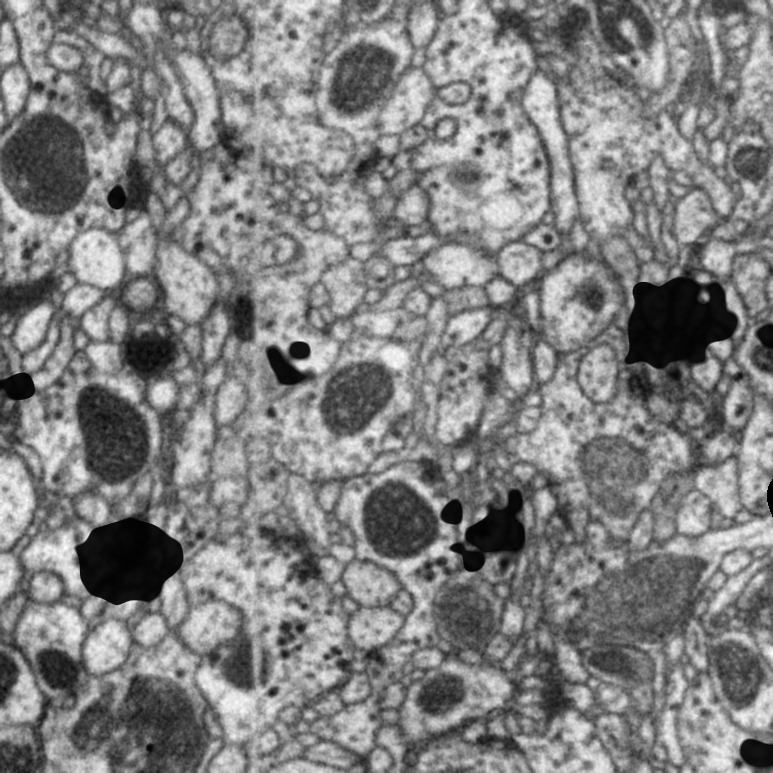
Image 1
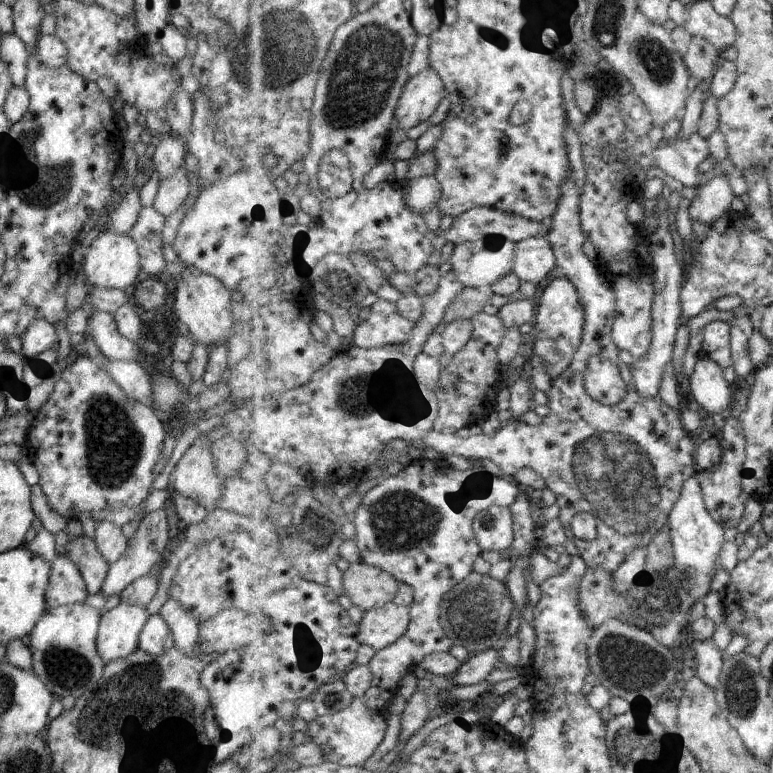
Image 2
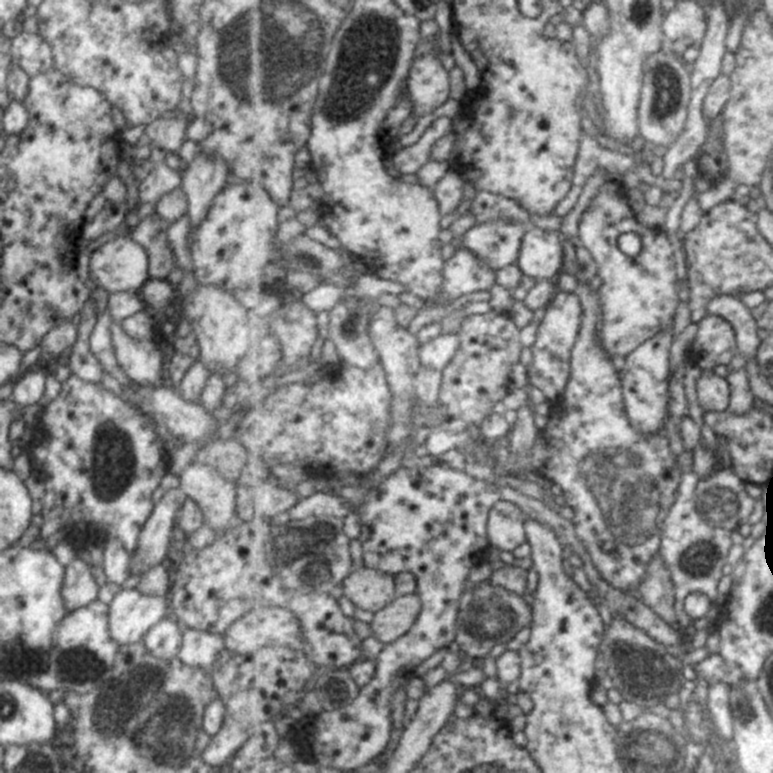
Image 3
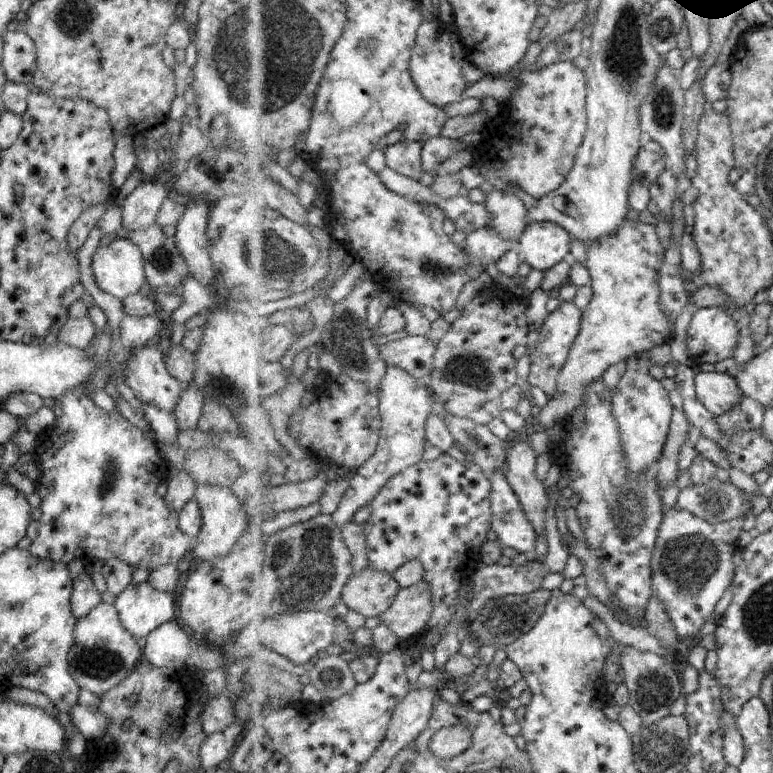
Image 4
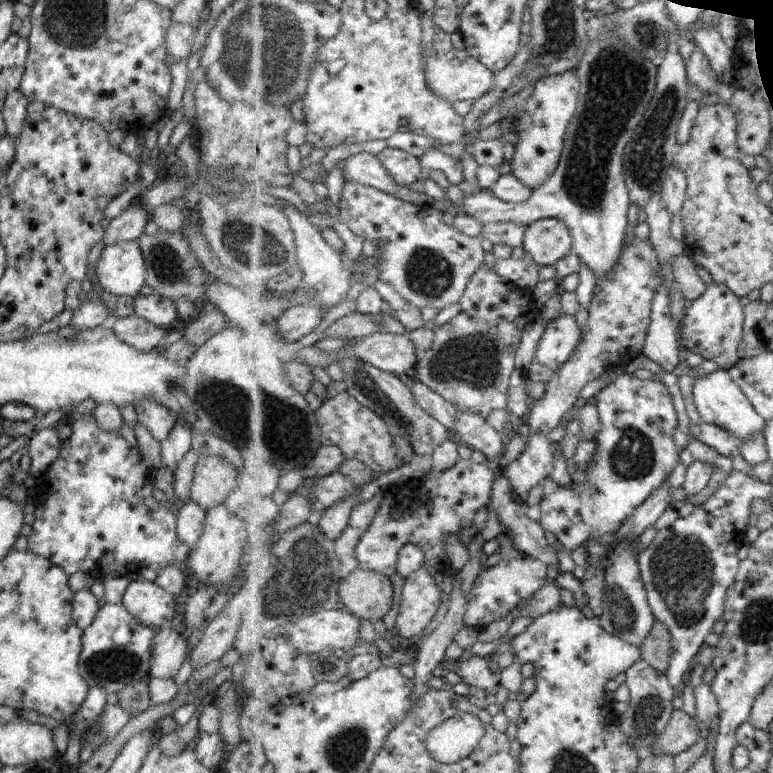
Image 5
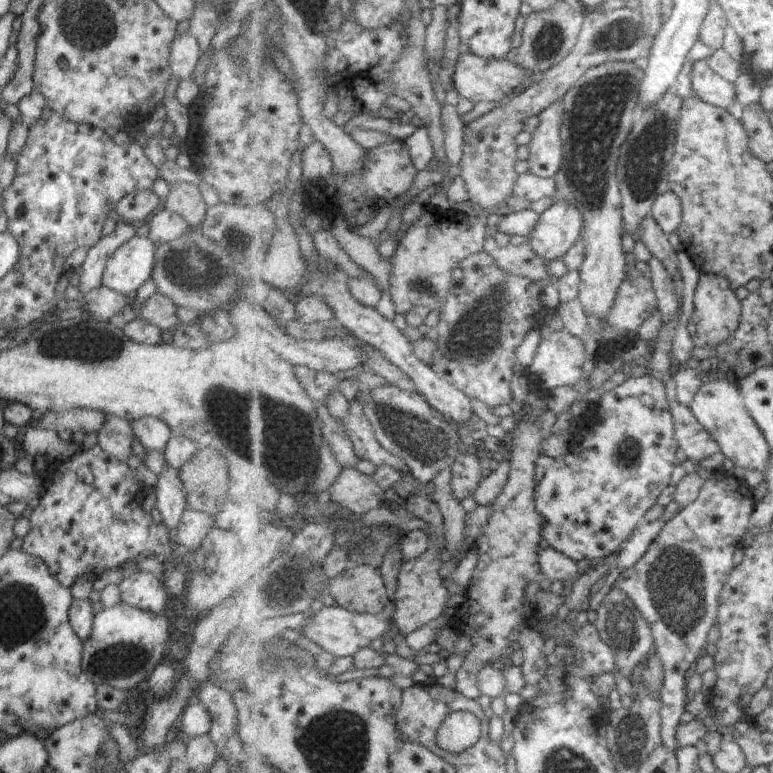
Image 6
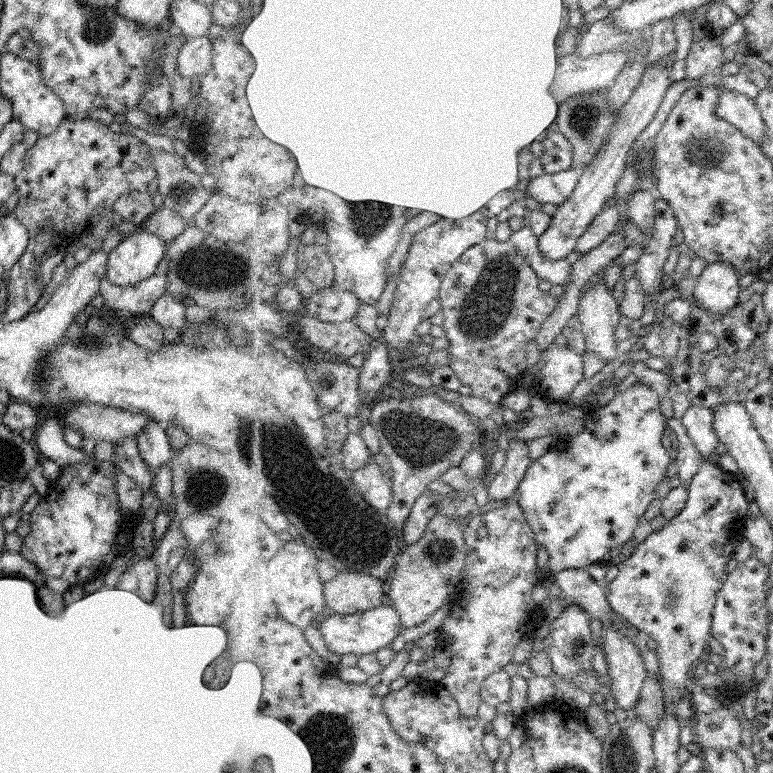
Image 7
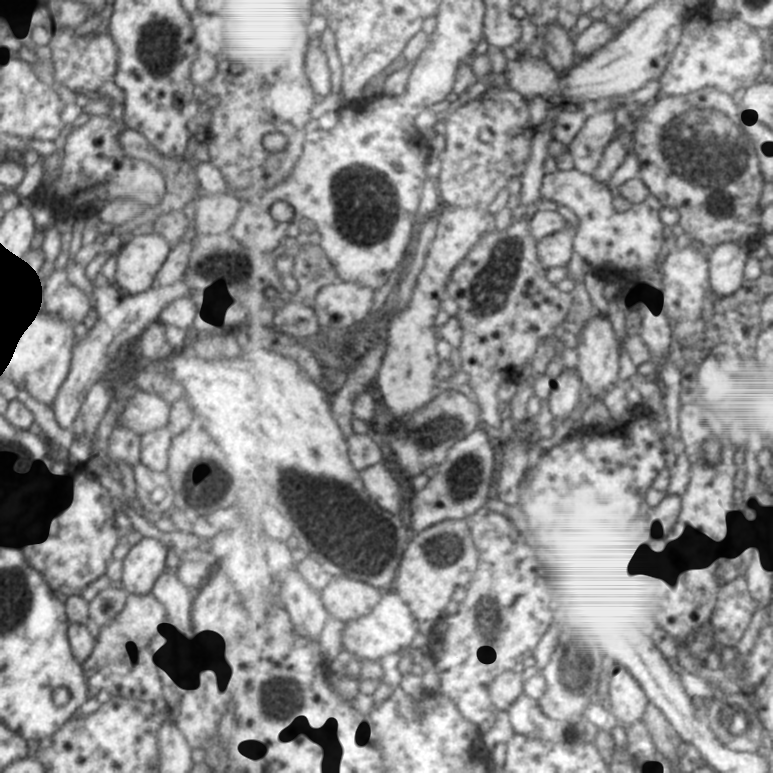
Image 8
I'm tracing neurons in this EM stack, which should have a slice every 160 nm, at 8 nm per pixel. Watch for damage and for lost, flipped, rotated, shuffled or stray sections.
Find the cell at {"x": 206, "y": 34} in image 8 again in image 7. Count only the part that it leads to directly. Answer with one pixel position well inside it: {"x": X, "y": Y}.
{"x": 192, "y": 19}

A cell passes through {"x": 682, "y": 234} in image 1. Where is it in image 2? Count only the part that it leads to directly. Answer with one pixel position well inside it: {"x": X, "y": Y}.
{"x": 715, "y": 199}

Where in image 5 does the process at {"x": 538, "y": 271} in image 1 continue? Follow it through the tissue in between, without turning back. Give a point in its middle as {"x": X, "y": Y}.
{"x": 547, "y": 242}

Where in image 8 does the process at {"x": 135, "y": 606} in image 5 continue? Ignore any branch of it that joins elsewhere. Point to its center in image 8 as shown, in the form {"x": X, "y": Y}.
{"x": 140, "y": 568}

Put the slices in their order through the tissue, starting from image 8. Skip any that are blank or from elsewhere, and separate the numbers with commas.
8, 7, 6, 5, 4, 3, 2, 1

